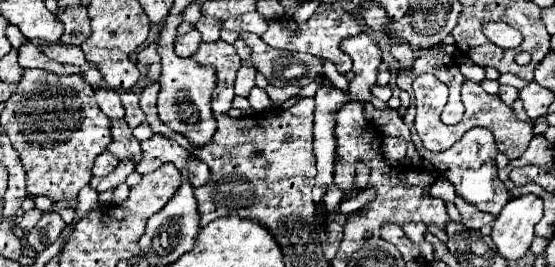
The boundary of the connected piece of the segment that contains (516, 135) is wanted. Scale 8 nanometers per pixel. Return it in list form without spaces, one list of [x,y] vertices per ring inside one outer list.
[[[464,81],[464,85],[462,85],[462,101],[464,101],[464,107],[466,107],[466,113],[464,113],[464,119],[462,119],[462,121],[482,123],[482,125],[476,125],[476,127],[484,127],[484,121],[492,121],[492,125],[490,125],[488,129],[490,129],[490,131],[494,133],[494,137],[496,137],[498,151],[506,153],[510,159],[518,159],[518,157],[526,151],[530,139],[534,137],[532,123],[528,125],[528,123],[520,121],[520,119],[514,115],[512,107],[504,105],[498,95],[488,95],[478,83],[474,83],[474,81]]]

